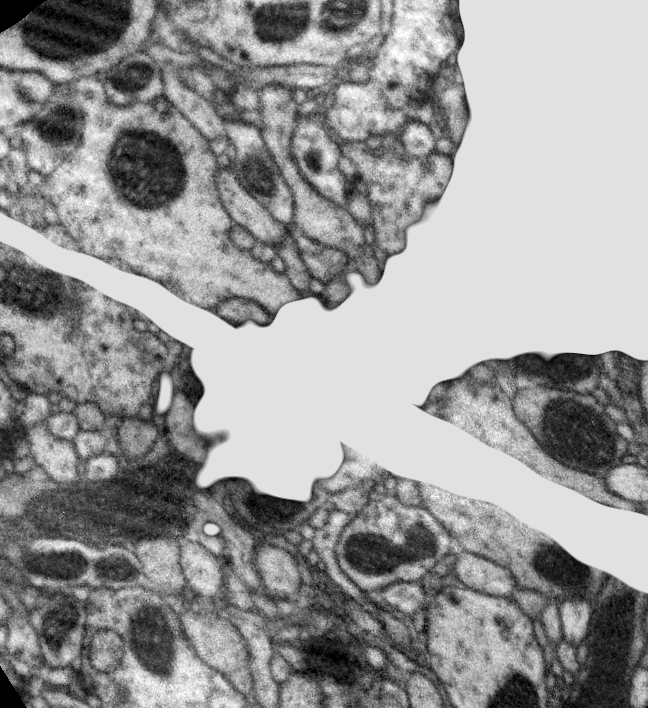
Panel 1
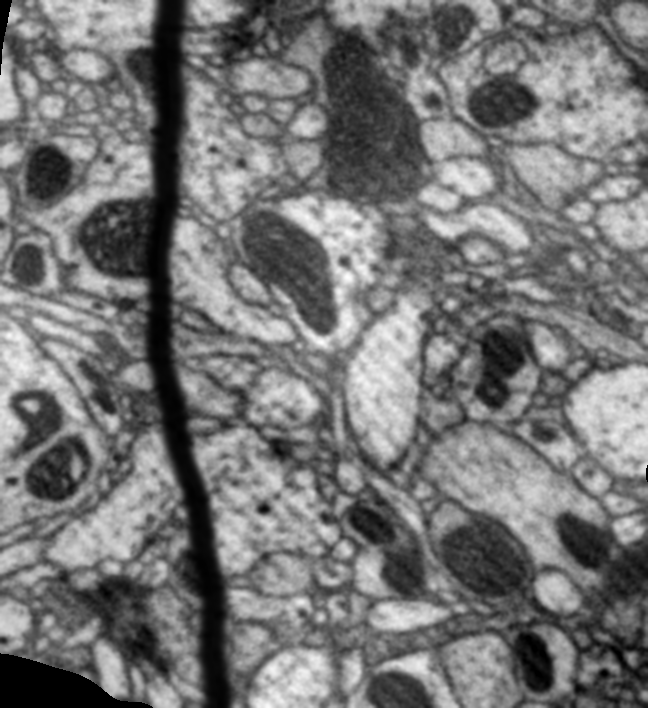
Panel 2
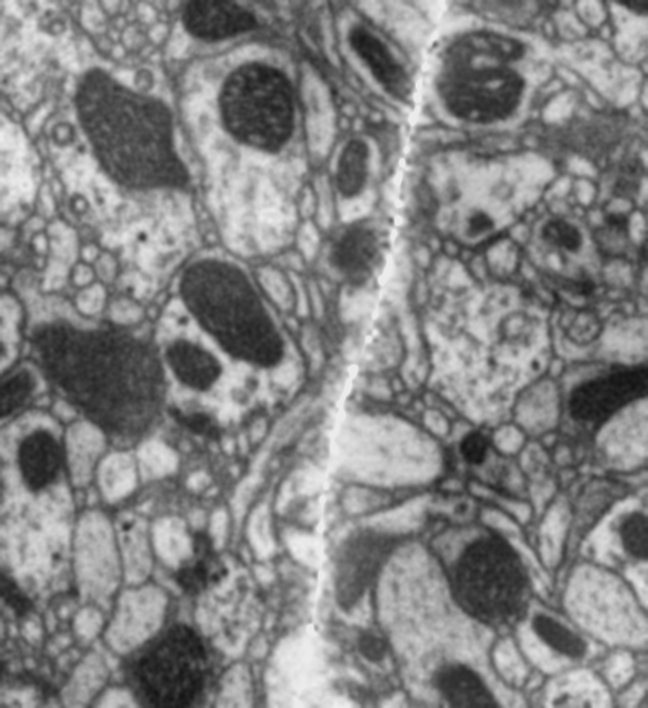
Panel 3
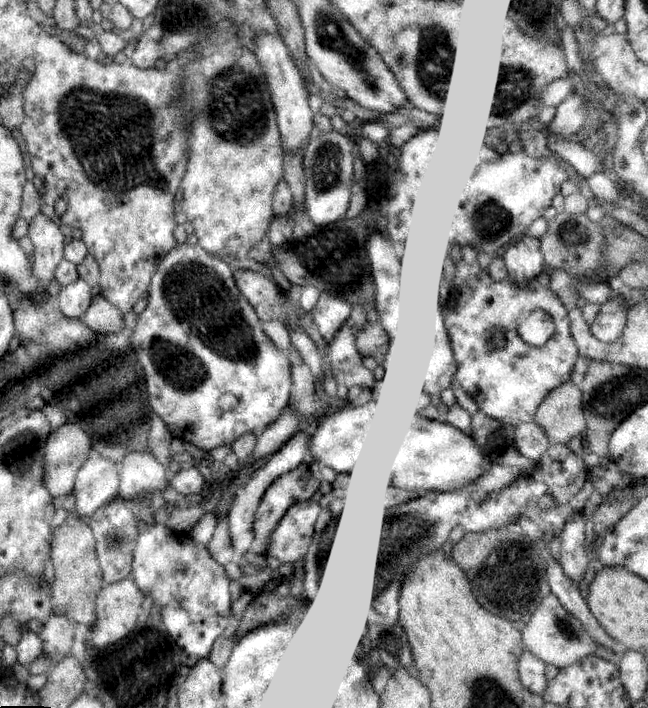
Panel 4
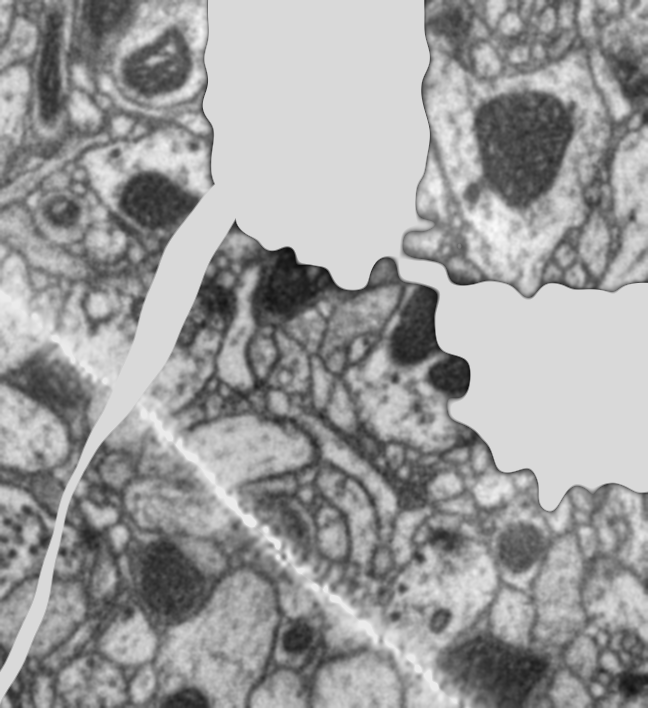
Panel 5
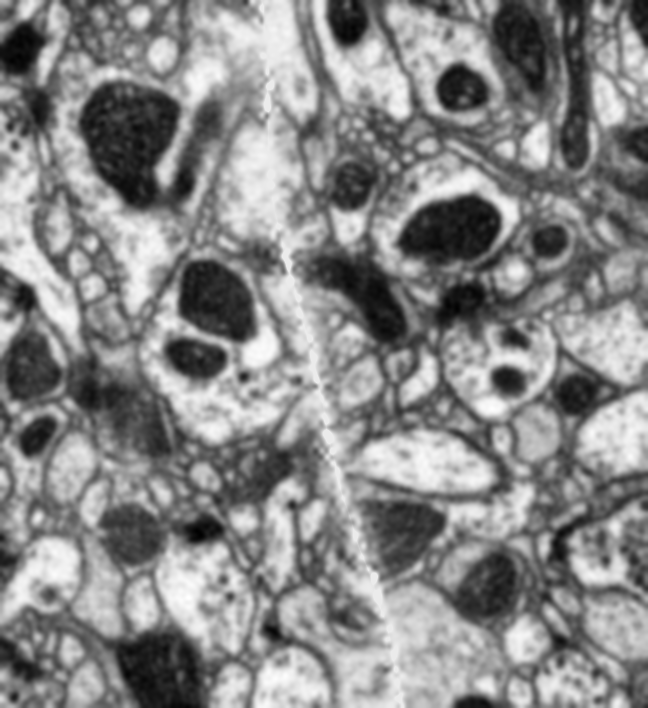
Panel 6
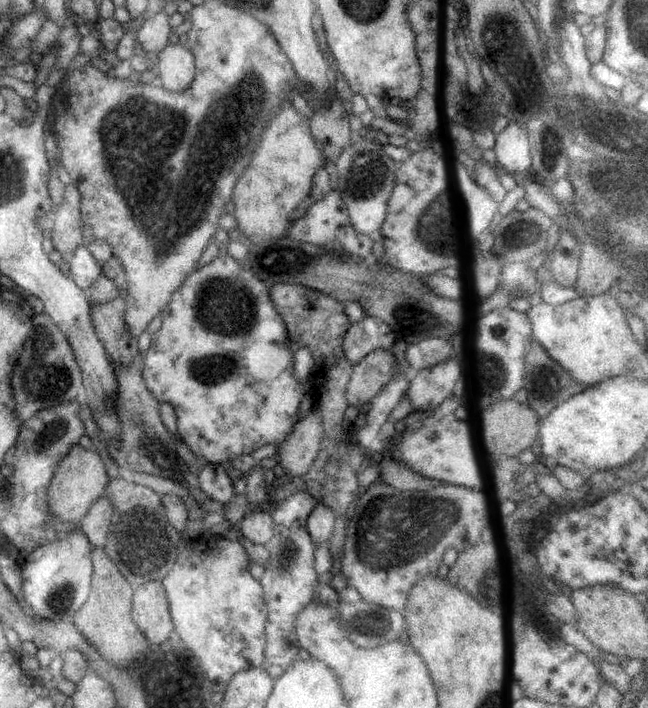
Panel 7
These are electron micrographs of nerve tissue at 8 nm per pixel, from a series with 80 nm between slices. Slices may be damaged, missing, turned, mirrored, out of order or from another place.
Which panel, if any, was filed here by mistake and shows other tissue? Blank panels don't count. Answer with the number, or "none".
none

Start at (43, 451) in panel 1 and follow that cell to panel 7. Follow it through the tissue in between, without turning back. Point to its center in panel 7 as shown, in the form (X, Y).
(67, 236)

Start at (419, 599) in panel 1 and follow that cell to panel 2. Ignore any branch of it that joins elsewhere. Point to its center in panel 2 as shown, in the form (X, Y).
(550, 350)

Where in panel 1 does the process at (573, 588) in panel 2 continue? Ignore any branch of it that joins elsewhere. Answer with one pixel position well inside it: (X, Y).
(637, 485)

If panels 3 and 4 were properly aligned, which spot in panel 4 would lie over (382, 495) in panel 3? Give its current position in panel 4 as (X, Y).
(403, 493)

